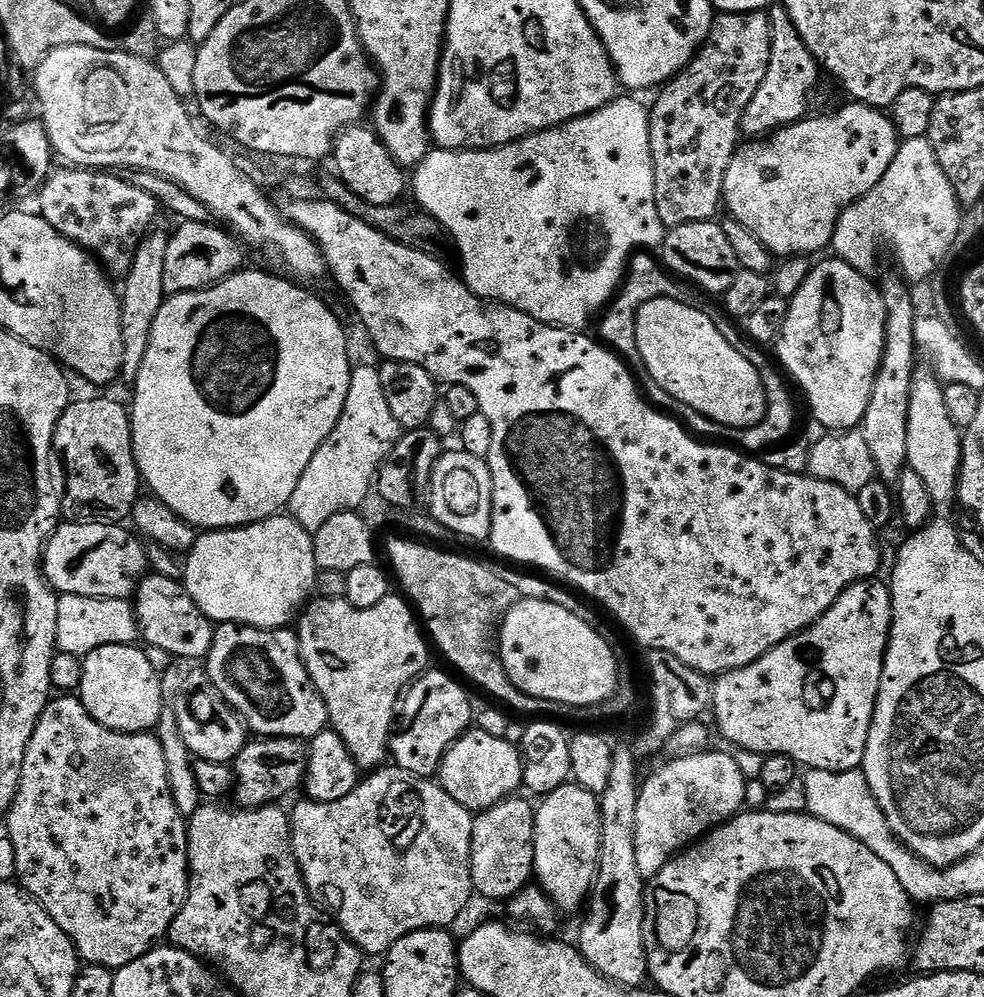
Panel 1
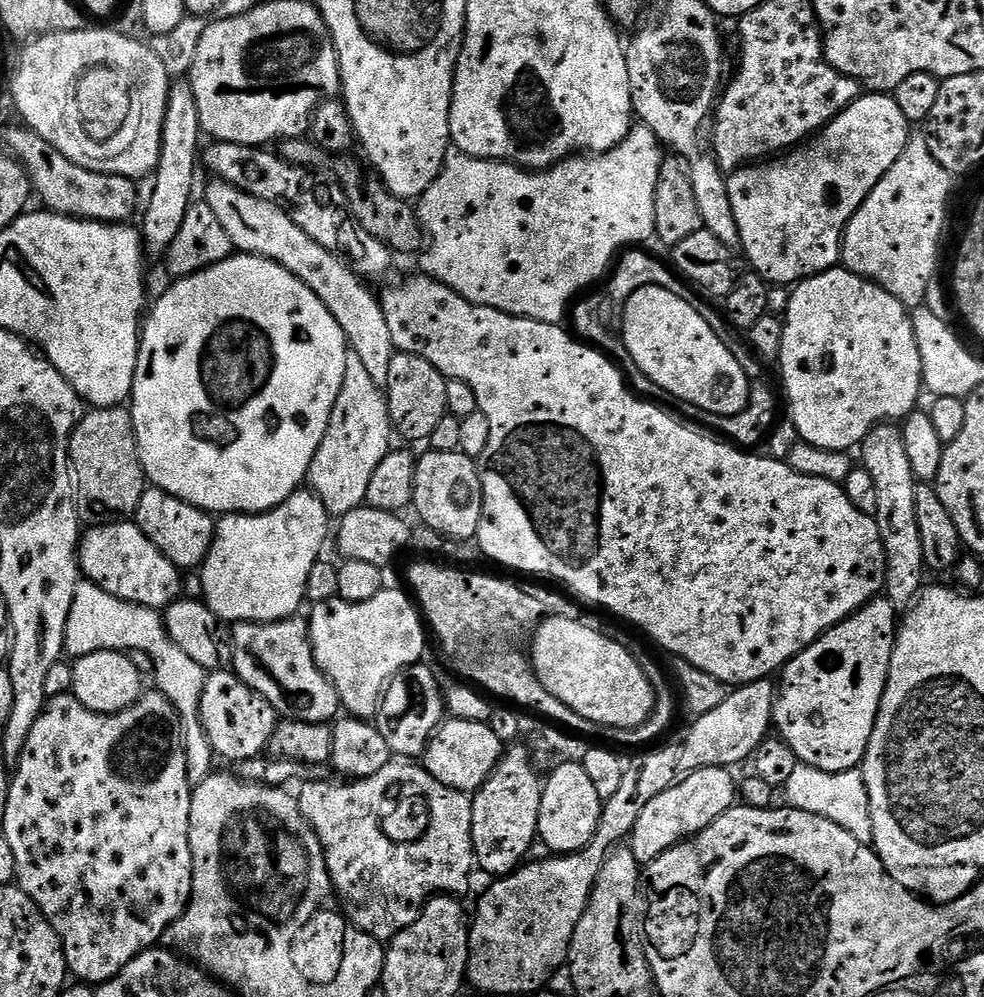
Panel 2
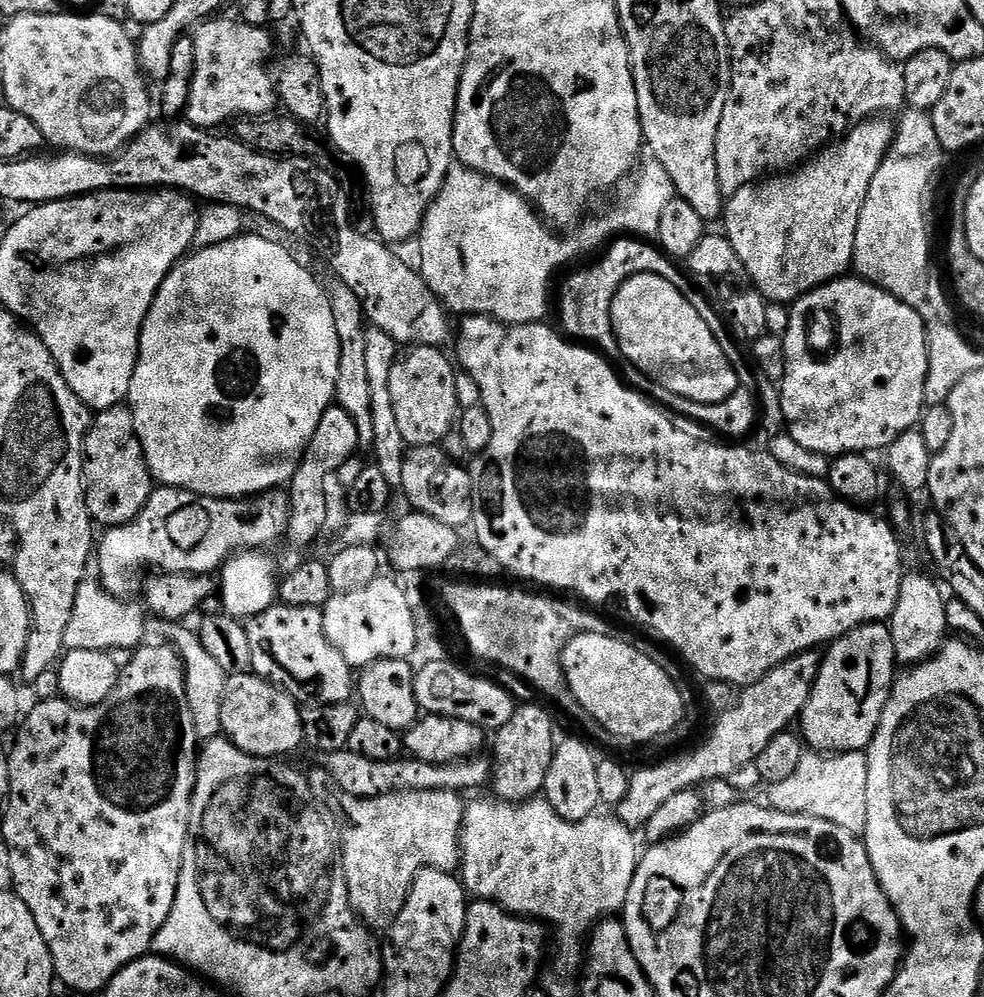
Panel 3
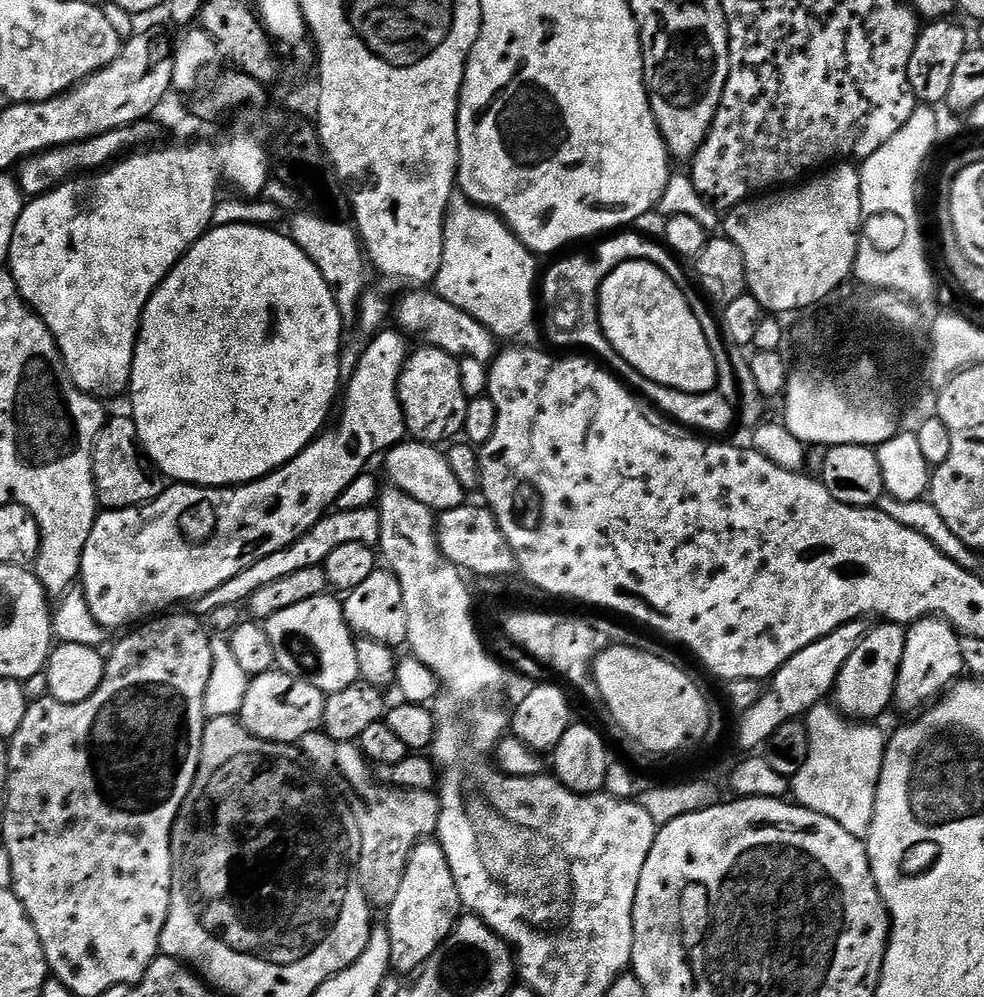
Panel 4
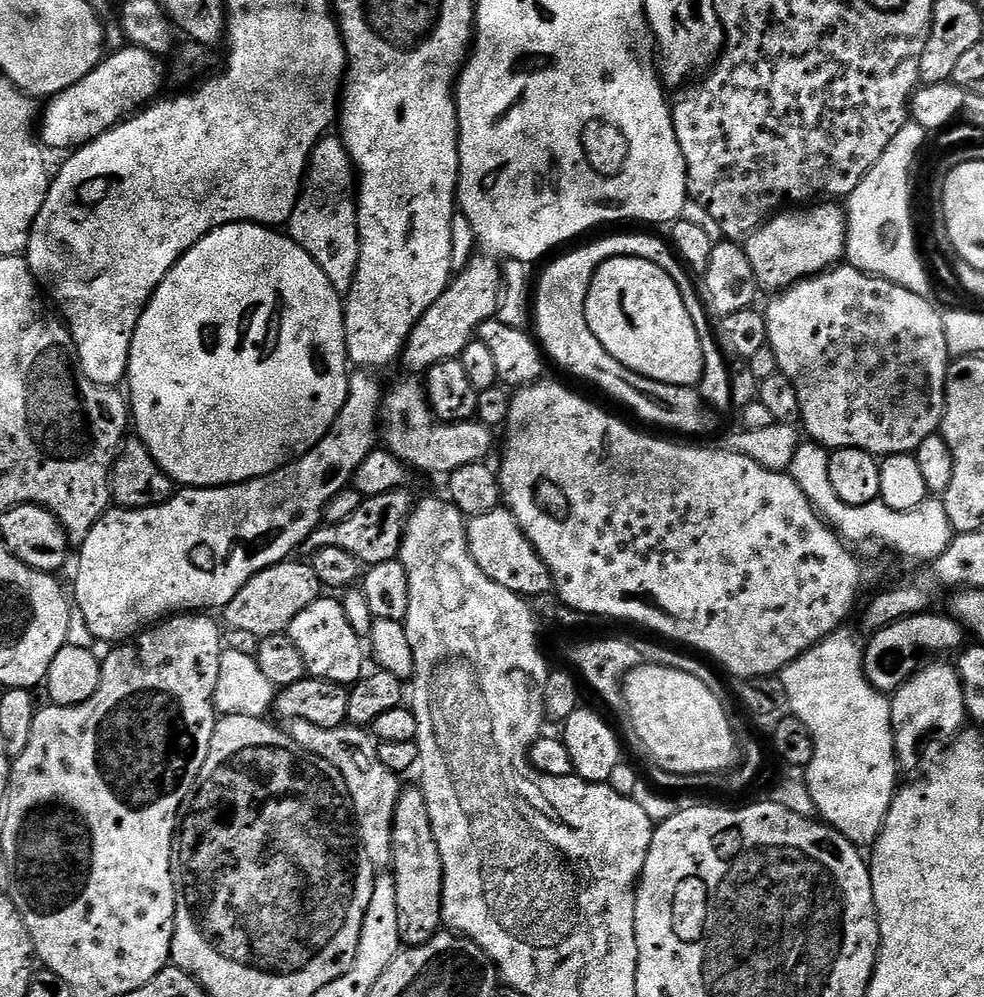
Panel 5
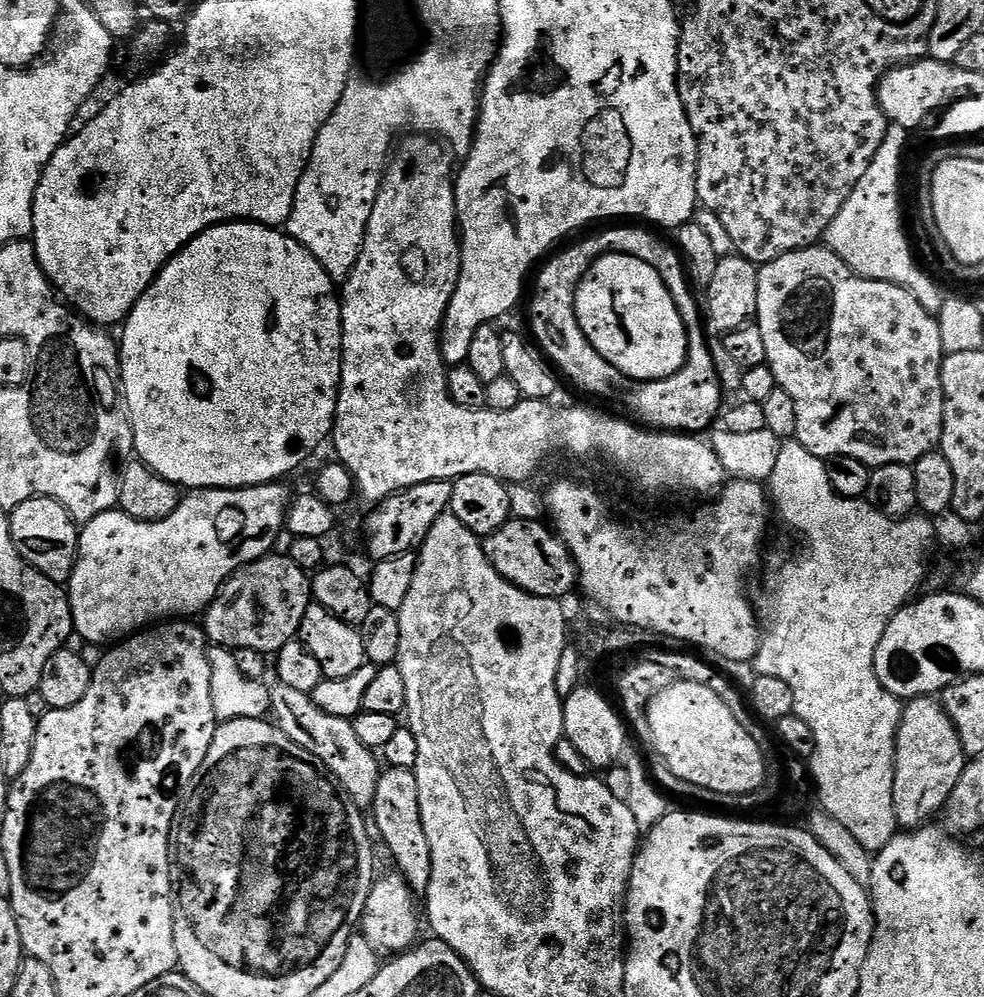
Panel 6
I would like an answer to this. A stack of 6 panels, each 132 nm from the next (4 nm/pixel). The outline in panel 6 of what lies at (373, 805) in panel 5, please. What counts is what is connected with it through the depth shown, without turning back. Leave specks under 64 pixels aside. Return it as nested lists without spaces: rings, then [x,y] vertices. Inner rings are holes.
[[[281,683],[272,688],[271,715],[276,727],[283,730],[286,738],[298,742],[302,750],[310,750],[310,754],[320,759],[321,764],[335,776],[341,788],[361,810],[371,809],[374,794],[378,790],[382,764],[377,753],[367,748],[358,739],[358,734],[354,734],[351,720],[334,718],[334,714],[326,714],[326,710],[322,710],[313,702],[309,693],[293,690],[291,686]]]

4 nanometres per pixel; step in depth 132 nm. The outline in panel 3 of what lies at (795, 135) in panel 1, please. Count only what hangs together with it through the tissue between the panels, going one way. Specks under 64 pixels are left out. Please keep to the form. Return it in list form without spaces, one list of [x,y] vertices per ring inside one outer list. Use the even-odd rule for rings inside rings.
[[[873,118],[864,120],[858,127],[852,128],[847,134],[840,137],[839,140],[829,144],[826,148],[821,148],[811,160],[801,164],[799,168],[787,174],[777,174],[757,183],[742,186],[742,190],[738,190],[733,196],[727,197],[722,217],[722,225],[724,224],[724,228],[722,228],[723,235],[727,236],[734,246],[738,258],[742,258],[742,262],[748,271],[749,281],[754,285],[755,291],[762,293],[769,302],[791,305],[815,288],[821,288],[823,284],[828,284],[831,280],[841,279],[847,273],[844,271],[847,268],[849,271],[853,267],[852,255],[854,254],[854,242],[856,241],[856,231],[858,230],[858,218],[862,214],[866,194],[870,194],[870,182],[874,182],[874,174],[878,174],[878,166],[882,166],[882,162],[888,153],[888,147],[892,144],[893,138],[896,137],[896,128],[893,121],[891,124],[888,120],[891,119]]]

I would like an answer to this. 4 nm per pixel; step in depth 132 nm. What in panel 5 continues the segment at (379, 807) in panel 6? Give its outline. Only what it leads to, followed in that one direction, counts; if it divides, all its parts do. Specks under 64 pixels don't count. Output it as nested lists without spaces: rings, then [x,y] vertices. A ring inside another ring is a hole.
[[[405,787],[398,798],[392,823],[392,862],[390,871],[396,877],[398,890],[398,934],[401,945],[415,946],[430,942],[442,928],[442,854],[434,838],[434,826],[419,787]]]

